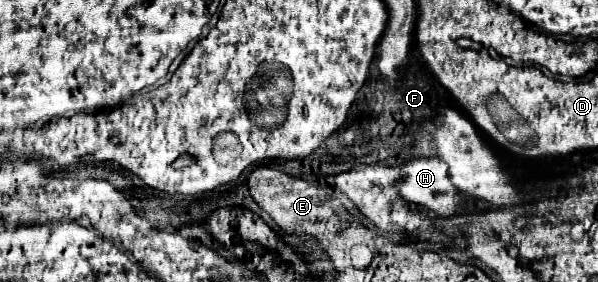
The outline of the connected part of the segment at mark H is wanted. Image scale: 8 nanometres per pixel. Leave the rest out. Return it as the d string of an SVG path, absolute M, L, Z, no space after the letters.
M411 158L411 160L405 160L401 164L395 166L399 172L403 172L405 176L399 178L393 188L403 196L403 200L407 202L415 202L415 204L421 204L429 210L433 210L437 216L441 218L447 218L455 212L459 212L459 204L463 202L463 196L457 192L457 188L449 182L449 174L447 174L447 166L441 164L441 160L437 158Z

